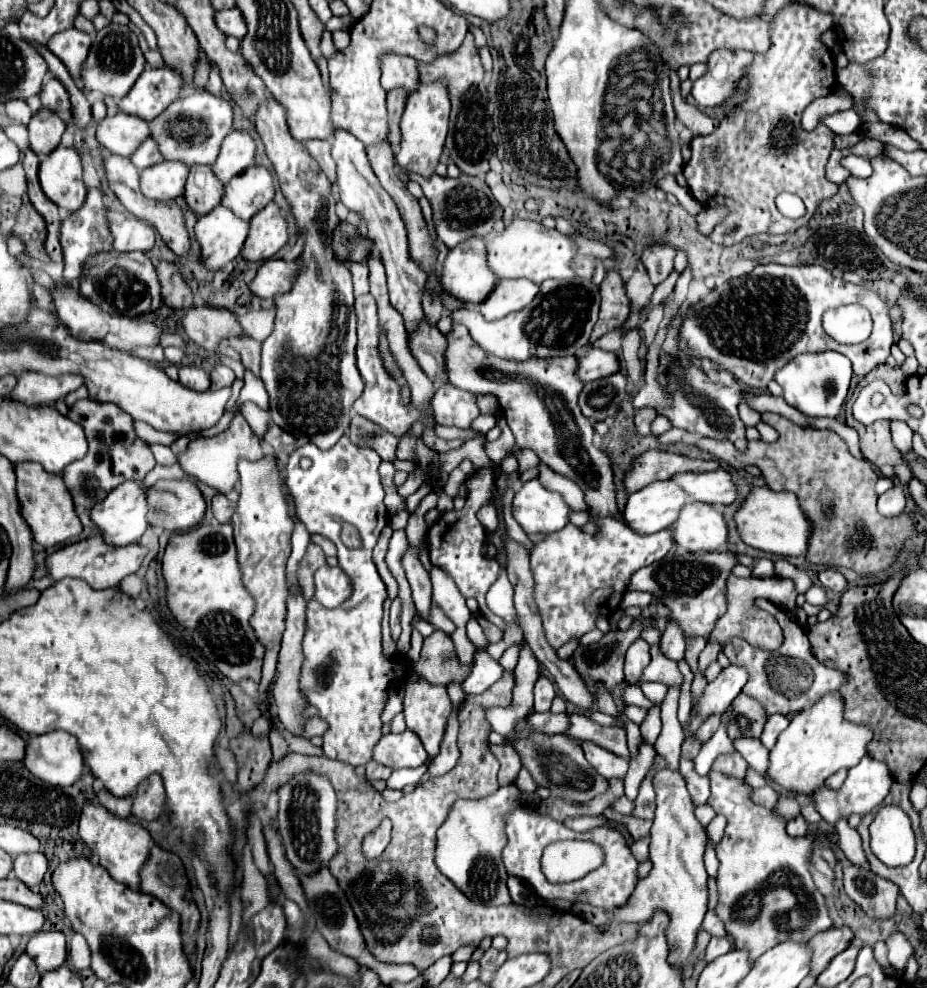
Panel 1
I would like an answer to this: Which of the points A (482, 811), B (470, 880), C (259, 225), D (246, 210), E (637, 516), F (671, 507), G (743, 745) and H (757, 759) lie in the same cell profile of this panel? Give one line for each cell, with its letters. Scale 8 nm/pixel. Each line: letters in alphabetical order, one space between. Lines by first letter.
A B
C
D
E F
G H

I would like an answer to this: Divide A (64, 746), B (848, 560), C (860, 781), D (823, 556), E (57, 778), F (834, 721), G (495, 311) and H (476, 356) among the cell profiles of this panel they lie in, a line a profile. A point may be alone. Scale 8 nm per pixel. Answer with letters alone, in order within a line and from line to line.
A E
B D
C
F
G
H

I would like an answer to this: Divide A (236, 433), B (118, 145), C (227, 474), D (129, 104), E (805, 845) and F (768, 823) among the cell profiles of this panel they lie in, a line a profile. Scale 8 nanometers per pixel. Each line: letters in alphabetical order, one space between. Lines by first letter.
A C
B
D
E F

